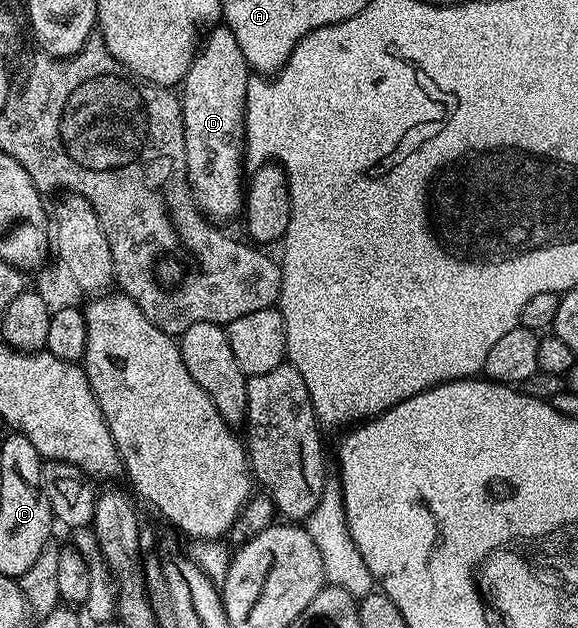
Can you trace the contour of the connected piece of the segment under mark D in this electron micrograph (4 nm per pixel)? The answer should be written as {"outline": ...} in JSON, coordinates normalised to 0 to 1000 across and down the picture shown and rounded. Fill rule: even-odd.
{"outline":[[[374,40],[356,51],[343,76],[334,104],[324,113],[313,134],[317,166],[317,210],[320,212],[320,250],[324,252],[324,285],[336,306],[337,325],[367,352],[400,349],[424,330],[424,272],[420,279],[420,182],[431,108],[410,72],[410,59],[389,40]]]}

